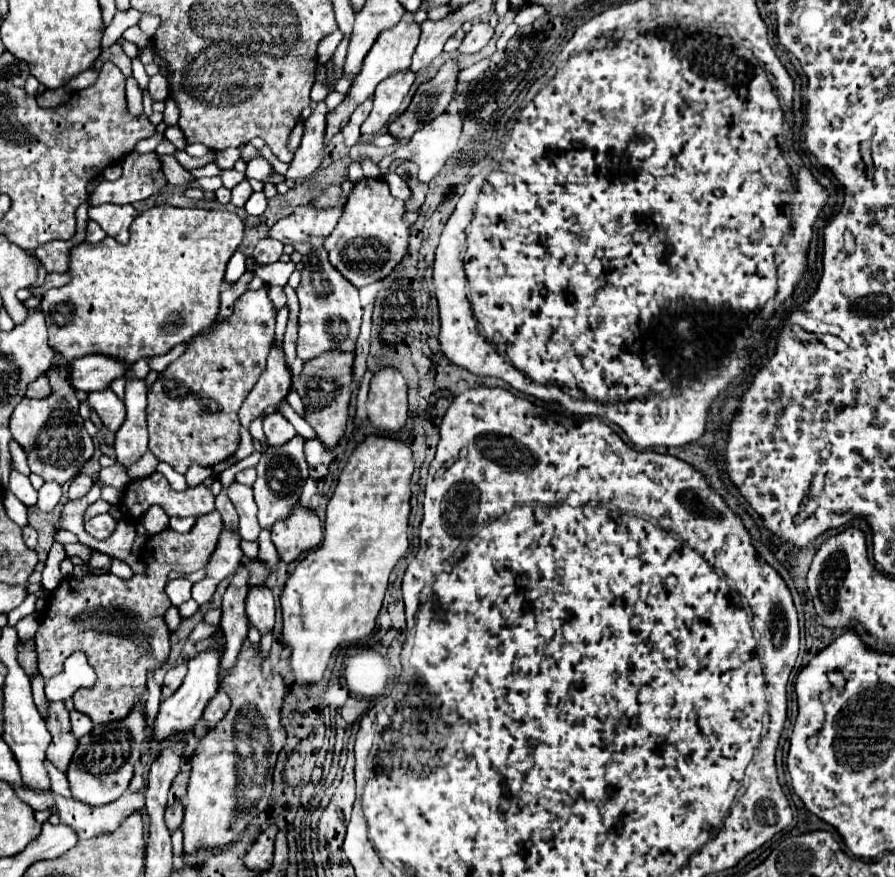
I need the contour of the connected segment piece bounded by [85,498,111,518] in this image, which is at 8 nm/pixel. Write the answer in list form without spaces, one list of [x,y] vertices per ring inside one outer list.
[[[99,498],[97,502],[93,502],[93,504],[91,504],[89,508],[87,508],[87,512],[85,512],[85,518],[93,518],[93,516],[97,516],[97,514],[103,514],[103,512],[109,512],[109,508],[111,508],[111,504]]]

